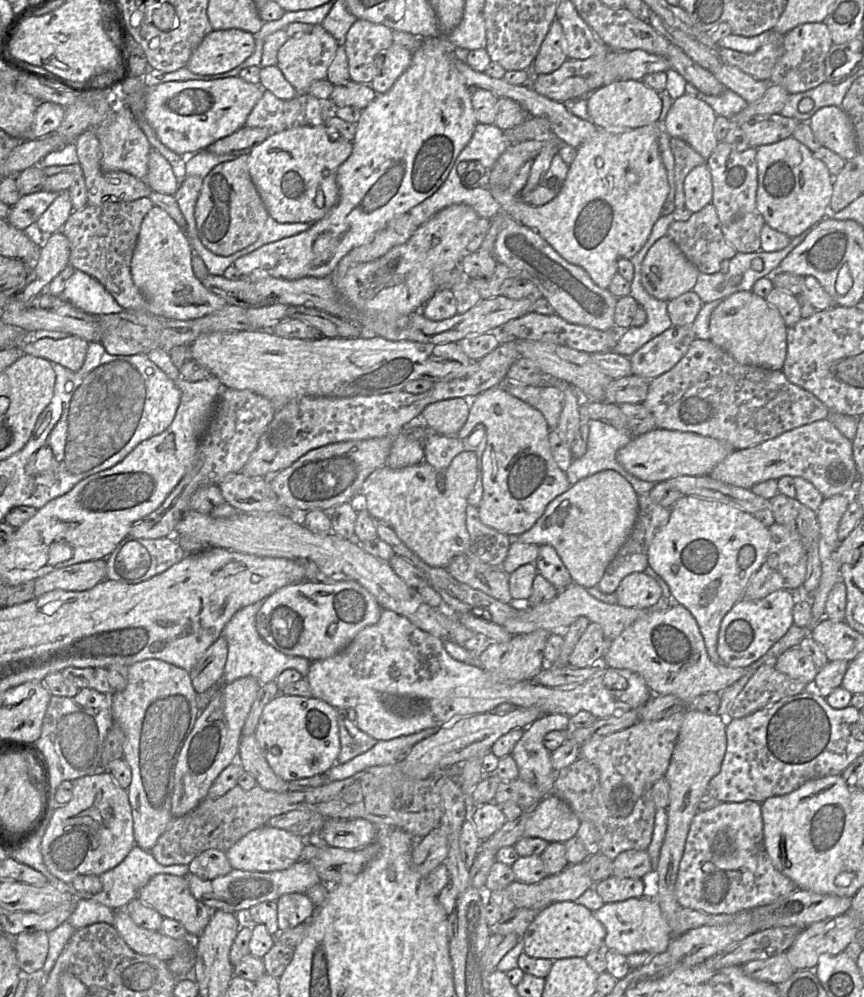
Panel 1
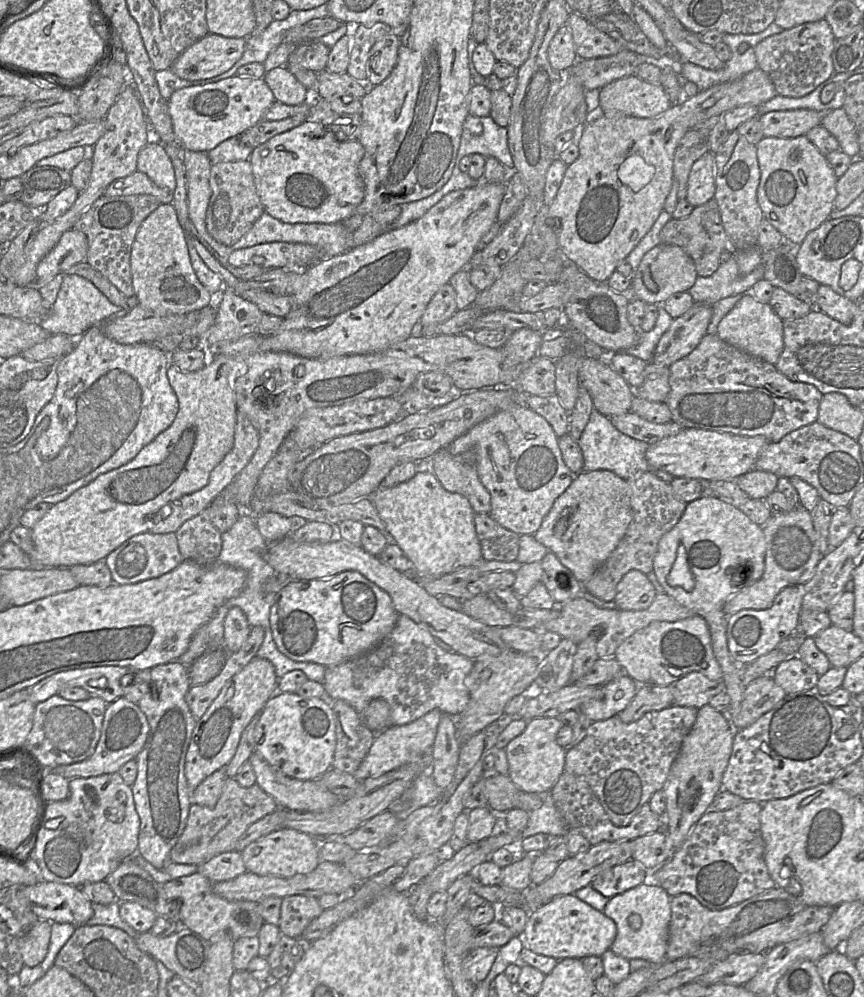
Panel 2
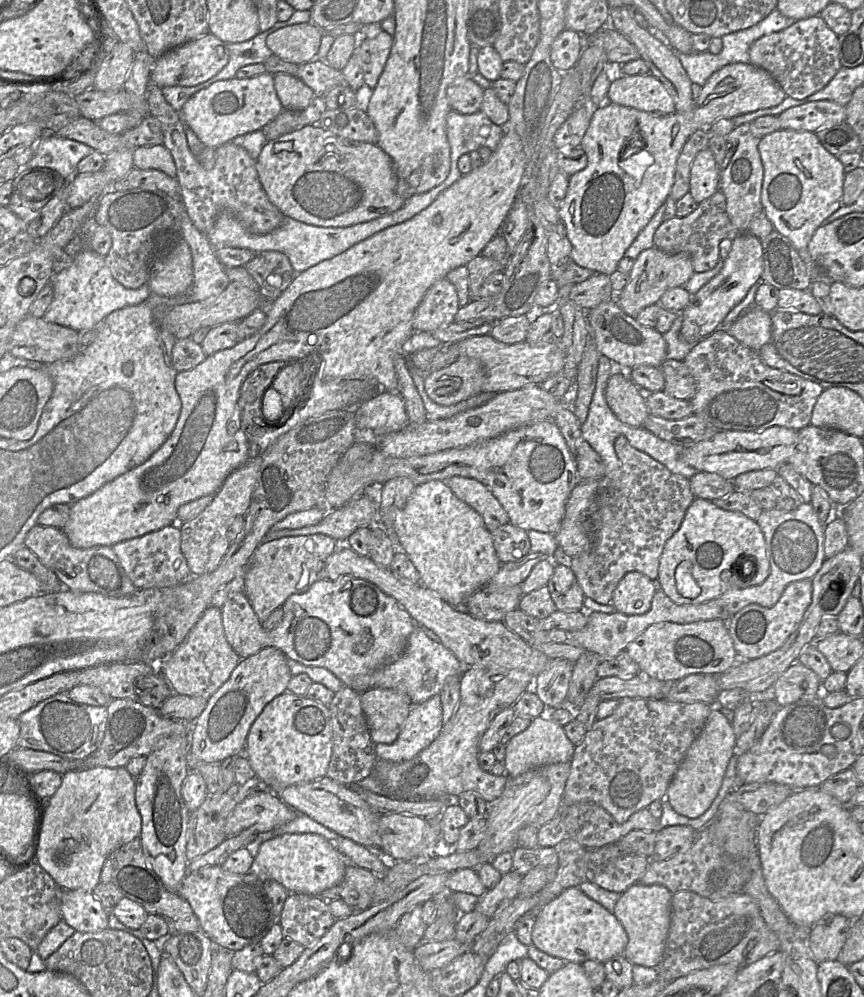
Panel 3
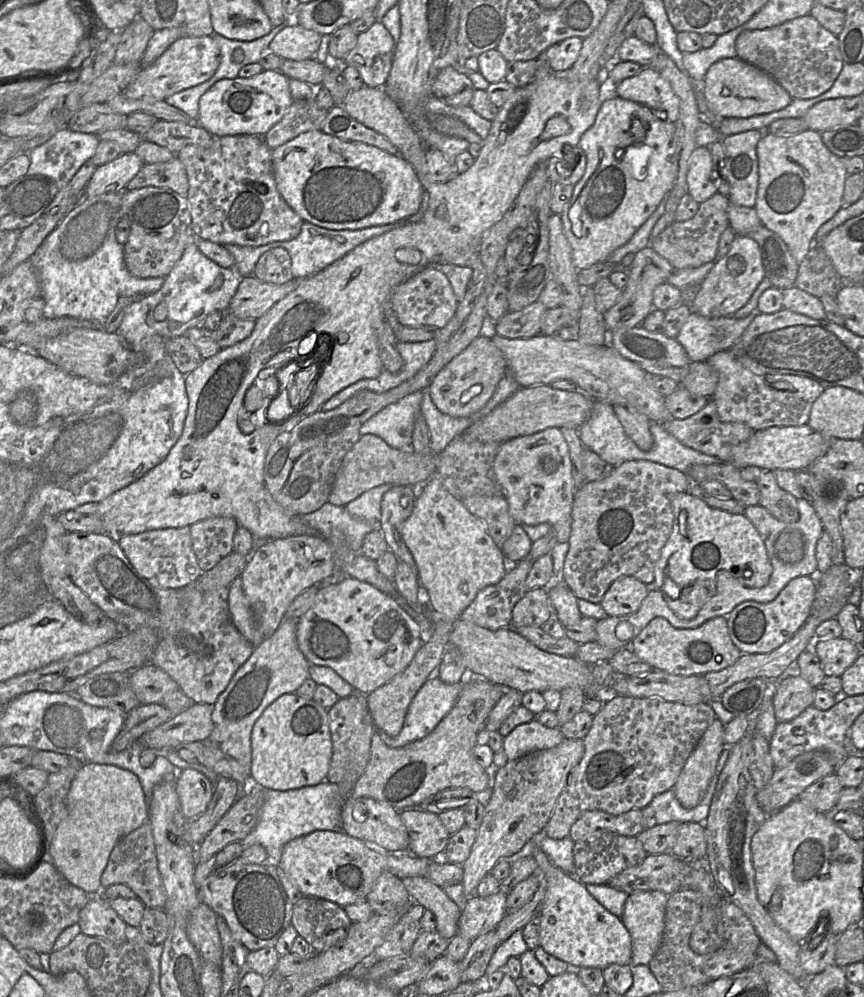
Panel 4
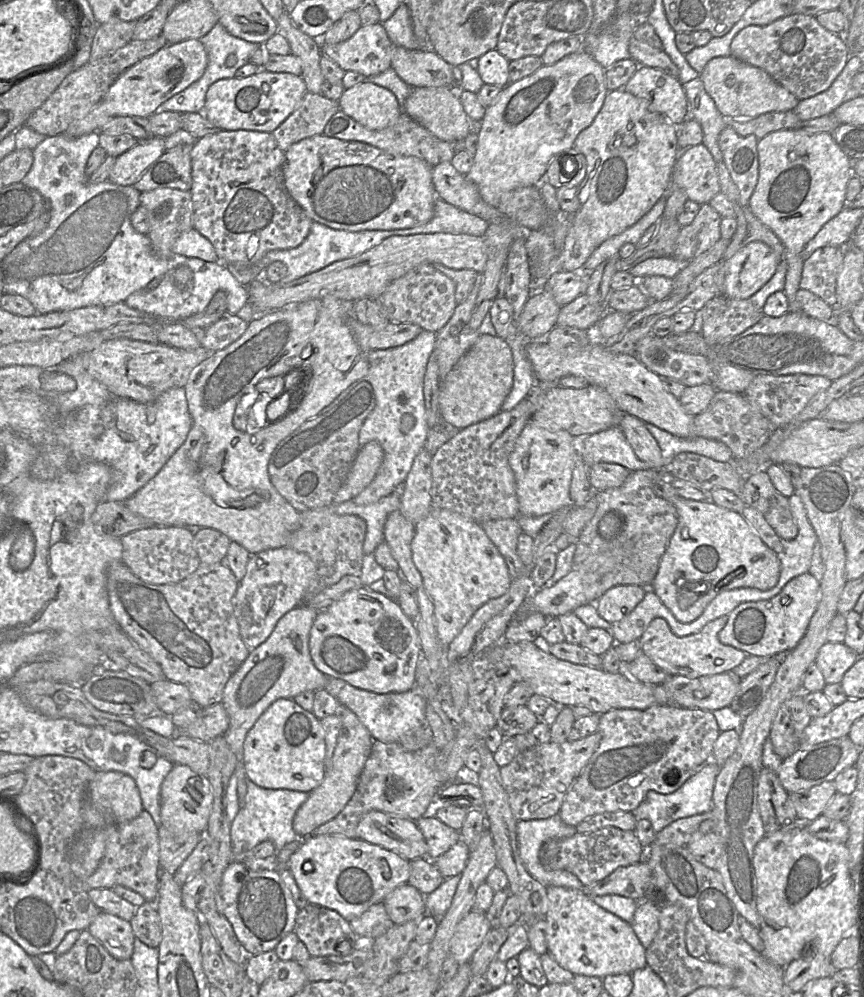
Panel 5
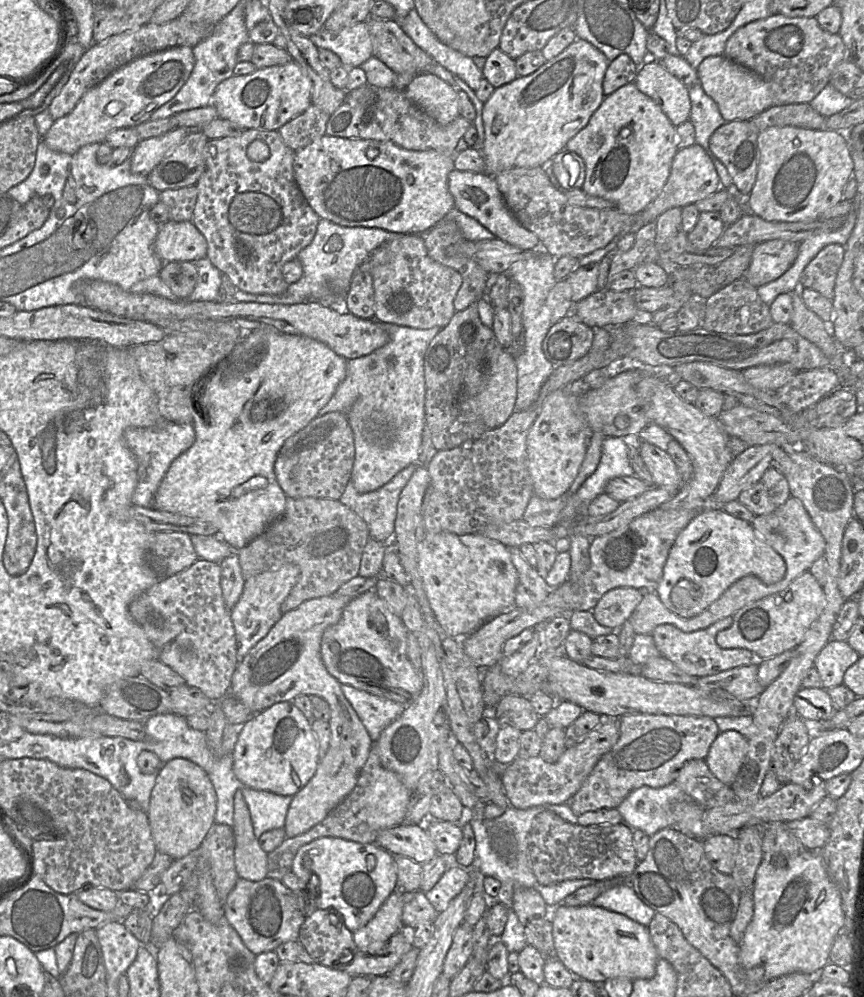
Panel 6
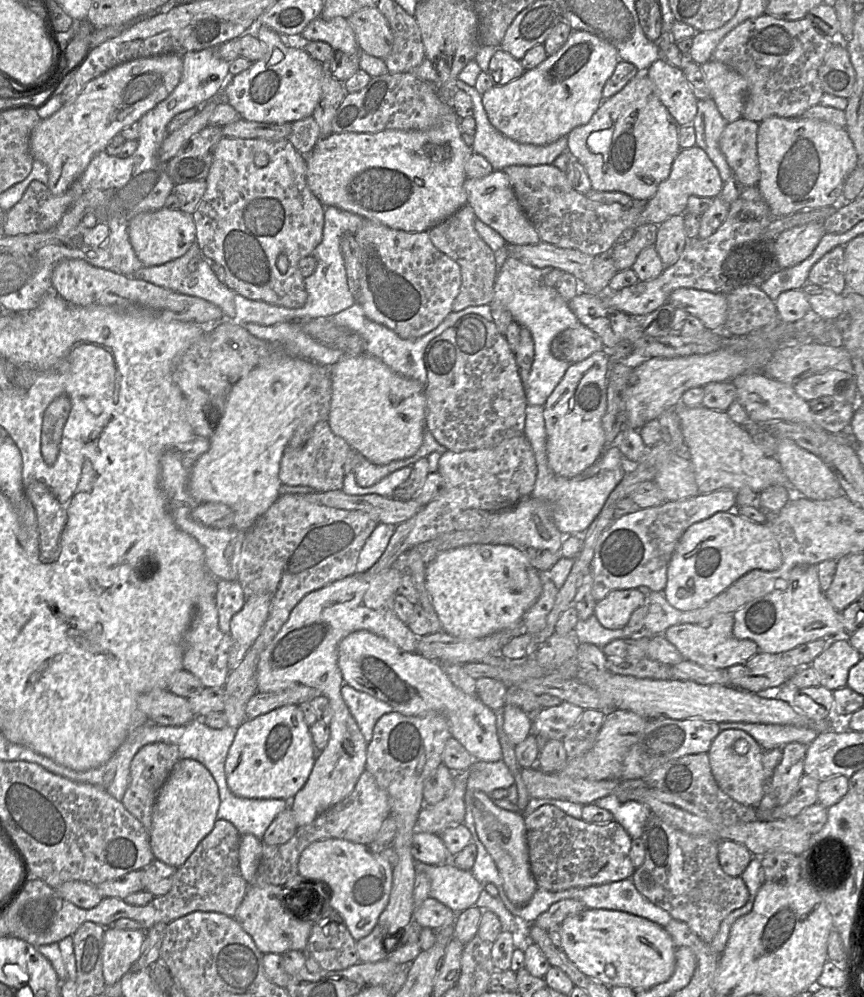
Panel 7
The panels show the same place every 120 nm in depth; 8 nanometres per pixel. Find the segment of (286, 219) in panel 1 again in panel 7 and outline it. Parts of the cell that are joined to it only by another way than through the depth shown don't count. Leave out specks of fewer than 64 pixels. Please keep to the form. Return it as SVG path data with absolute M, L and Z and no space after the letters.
M451 111L443 118L441 123L424 131L384 130L377 133L344 132L332 133L326 137L321 137L311 153L306 156L307 184L324 206L334 206L347 212L359 215L364 219L375 221L396 230L403 230L407 232L429 231L435 225L445 221L460 208L468 204L467 193L464 187L465 180L467 179L465 165L474 151L472 146L468 146L462 138L460 120L461 119L458 117L456 112Z

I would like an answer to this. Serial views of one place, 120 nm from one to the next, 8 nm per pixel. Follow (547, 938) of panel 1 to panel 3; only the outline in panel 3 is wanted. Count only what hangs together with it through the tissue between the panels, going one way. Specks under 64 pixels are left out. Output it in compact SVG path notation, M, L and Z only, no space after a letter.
M579 886L565 889L535 913L532 944L566 962L582 964L594 960L605 963L614 956L622 955L627 943L627 933L616 916L584 894Z

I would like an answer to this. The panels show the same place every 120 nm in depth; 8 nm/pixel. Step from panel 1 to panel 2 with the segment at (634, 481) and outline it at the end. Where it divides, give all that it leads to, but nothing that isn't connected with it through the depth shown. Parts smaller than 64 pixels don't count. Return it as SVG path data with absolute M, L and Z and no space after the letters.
M593 409L578 444L583 454L584 465L582 472L584 473L608 470L627 480L637 472L653 471L645 457L649 444L621 433L607 416L604 416L596 409Z

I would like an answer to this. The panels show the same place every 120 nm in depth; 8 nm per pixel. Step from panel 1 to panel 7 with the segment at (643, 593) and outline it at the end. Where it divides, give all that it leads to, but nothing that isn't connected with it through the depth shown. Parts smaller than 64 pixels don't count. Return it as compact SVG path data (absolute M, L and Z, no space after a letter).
M639 589L613 590L597 602L594 614L600 624L611 630L625 627L632 613L646 603L646 595Z

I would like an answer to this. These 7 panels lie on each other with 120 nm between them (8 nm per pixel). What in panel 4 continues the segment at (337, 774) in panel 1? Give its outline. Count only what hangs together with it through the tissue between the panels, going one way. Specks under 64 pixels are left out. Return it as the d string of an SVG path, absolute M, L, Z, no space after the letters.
M436 675L429 678L412 699L400 733L391 737L377 730L391 748L403 747L428 736L451 711L462 690L462 682L446 684Z

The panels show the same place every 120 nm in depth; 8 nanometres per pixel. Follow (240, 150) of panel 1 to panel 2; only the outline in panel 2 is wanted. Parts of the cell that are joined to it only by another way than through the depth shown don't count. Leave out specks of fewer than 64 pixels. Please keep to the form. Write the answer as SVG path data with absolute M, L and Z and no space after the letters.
M297 115L279 121L261 120L245 130L238 139L243 145L256 148L272 137L299 126L306 120L308 120L306 115Z

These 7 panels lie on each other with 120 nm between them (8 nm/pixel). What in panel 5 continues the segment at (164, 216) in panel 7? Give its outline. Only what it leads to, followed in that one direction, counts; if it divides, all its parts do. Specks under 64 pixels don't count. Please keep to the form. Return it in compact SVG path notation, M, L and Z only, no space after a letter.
M194 228L185 231L177 238L172 253L175 258L190 257L207 262L220 262L211 242Z

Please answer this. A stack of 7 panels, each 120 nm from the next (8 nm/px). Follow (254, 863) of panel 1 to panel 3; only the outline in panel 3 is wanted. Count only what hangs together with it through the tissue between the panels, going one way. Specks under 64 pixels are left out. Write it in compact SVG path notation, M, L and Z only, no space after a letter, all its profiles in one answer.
M311 833L283 834L267 839L255 856L255 868L282 884L290 893L319 896L343 881L346 867L345 858L330 841Z

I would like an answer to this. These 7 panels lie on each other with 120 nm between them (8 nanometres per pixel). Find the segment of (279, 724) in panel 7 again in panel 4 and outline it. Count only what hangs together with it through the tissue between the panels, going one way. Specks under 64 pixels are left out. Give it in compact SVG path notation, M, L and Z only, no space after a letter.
M295 692L281 695L255 722L251 751L252 784L277 791L320 784L326 779L332 757L328 710Z

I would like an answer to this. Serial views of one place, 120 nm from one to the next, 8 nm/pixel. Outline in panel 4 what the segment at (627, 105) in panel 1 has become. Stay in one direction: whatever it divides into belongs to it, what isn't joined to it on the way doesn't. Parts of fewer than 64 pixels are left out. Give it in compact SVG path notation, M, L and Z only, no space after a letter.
M643 67L637 75L618 83L615 87L615 93L622 99L665 112L666 121L668 122L675 123L678 118L679 99L677 95L674 93L670 83L650 67Z

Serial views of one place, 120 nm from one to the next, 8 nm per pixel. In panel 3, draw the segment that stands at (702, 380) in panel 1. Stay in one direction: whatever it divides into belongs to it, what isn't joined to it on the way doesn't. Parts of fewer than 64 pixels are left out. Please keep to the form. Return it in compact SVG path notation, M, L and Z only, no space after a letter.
M716 329L710 335L700 340L686 355L683 363L688 367L690 373L696 381L696 392L690 400L692 404L693 414L705 421L709 422L713 426L720 430L737 430L737 431L755 431L762 432L763 430L772 426L781 426L789 429L799 430L811 424L811 417L813 408L817 402L818 397L824 391L824 389L817 383L804 379L800 376L791 374L787 371L772 368L766 365L758 355L757 351L741 344L737 339L731 336L725 329Z

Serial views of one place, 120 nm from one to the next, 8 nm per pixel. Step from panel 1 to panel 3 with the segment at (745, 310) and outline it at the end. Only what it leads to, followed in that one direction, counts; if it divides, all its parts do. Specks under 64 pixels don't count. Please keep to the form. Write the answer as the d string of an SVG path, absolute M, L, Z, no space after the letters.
M753 306L732 322L727 332L741 344L758 351L771 338L772 313Z

